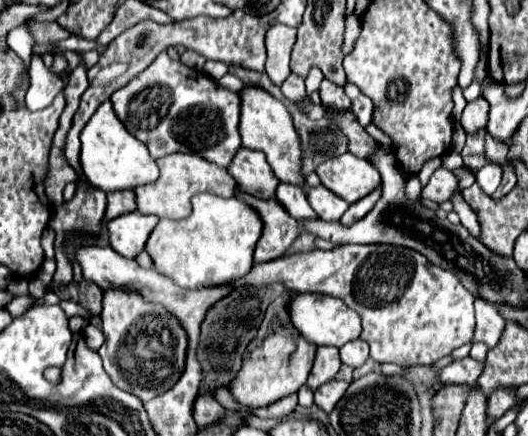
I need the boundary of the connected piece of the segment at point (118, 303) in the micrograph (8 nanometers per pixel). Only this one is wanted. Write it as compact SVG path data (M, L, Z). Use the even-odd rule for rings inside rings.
M105 289L103 295L103 333L105 343L99 349L107 375L113 383L129 391L133 395L153 393L161 395L169 391L185 369L185 353L187 353L187 335L179 321L159 305L145 303L141 295L123 291L123 289ZM141 333L147 333L141 337Z

